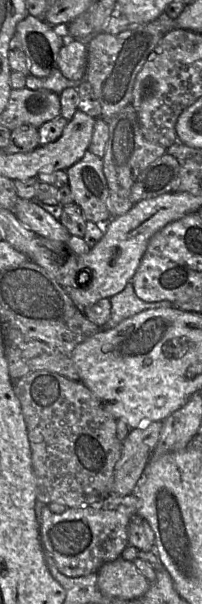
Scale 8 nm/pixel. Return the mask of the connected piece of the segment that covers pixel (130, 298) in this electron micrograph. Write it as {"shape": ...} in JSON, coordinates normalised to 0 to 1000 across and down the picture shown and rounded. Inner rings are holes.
{"shape":[[[649,465],[584,487],[554,490],[550,522],[525,536],[500,541],[510,545],[545,545],[584,538],[599,531],[644,526],[723,512],[767,510],[851,510],[861,503],[847,498],[802,497],[772,500],[718,500],[698,497],[663,482]]]}

